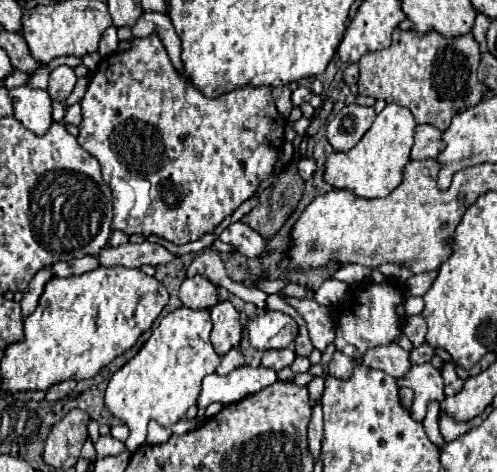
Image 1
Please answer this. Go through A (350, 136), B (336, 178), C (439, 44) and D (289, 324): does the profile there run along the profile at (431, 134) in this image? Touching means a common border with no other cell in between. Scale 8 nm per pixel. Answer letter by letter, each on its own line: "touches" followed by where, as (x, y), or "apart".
A: apart
B: touches (413, 141)
C: touches (430, 125)
D: apart

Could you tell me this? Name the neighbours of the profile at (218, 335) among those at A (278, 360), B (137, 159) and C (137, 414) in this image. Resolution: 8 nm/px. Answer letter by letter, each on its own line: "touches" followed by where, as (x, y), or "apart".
A: apart
B: apart
C: touches (209, 335)

